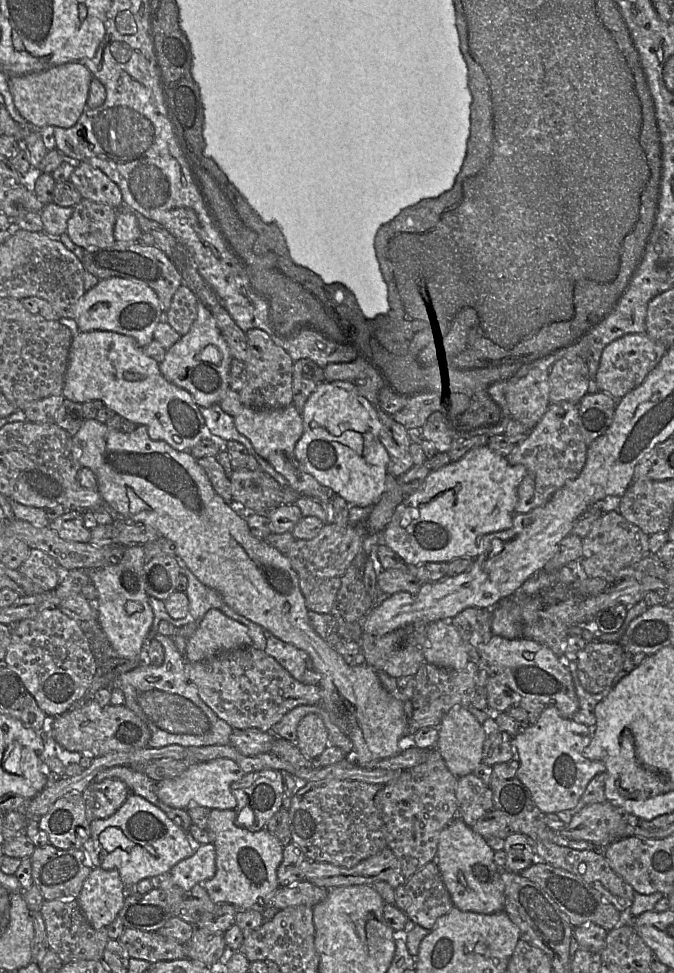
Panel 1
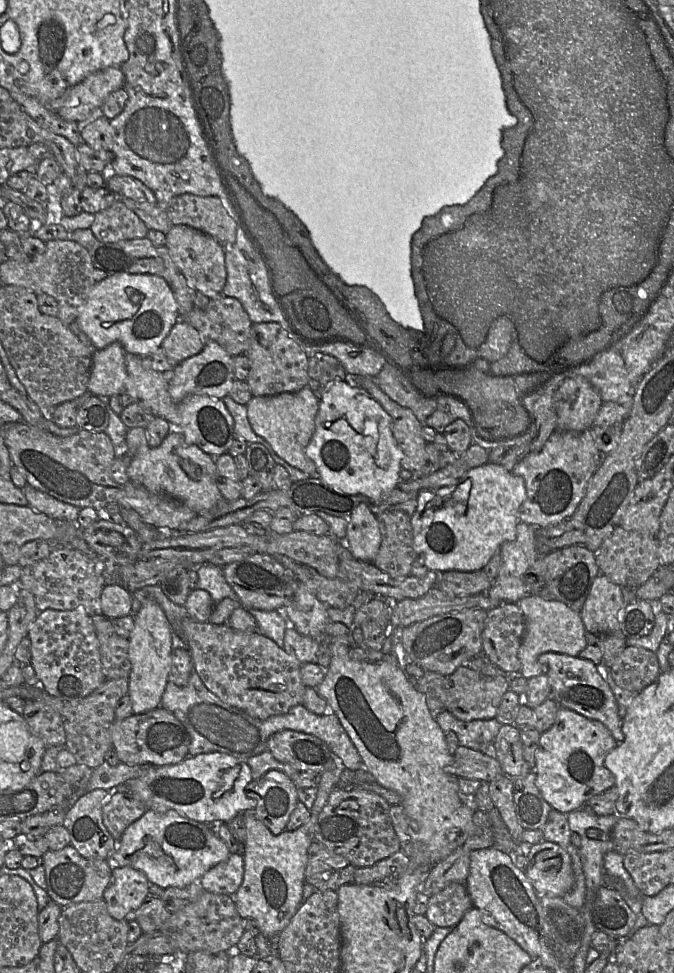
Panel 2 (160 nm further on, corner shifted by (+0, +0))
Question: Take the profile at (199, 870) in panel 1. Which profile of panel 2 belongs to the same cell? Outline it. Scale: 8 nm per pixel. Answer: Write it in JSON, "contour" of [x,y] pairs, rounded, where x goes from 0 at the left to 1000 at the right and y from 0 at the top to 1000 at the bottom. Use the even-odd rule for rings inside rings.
{"contour":[[[343,877],[337,884],[319,889],[297,903],[301,916],[346,921],[359,908],[362,882]]]}

